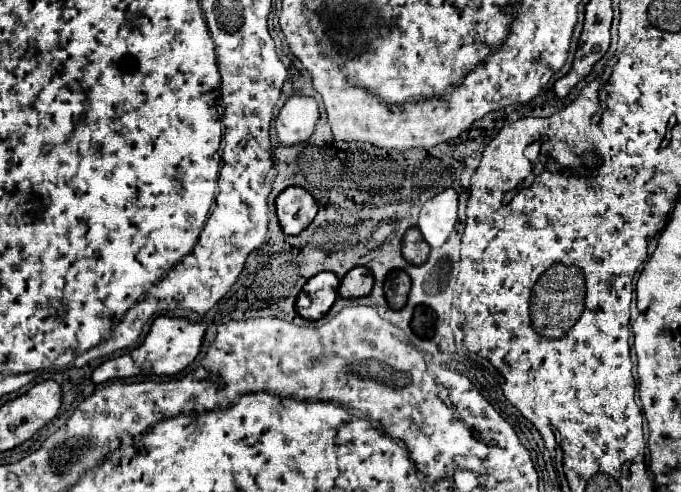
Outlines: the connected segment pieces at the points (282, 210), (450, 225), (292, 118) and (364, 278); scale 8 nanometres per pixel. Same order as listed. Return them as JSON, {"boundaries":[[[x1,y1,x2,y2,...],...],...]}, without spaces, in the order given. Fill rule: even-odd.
{"boundaries":[[[290,186,276,198,276,212,284,234,300,234,314,220,318,204,304,188]],[[452,188,436,194,422,206,418,228,432,248,440,248,446,242,446,238,454,230,456,212,458,212,458,194]],[[292,96,276,118,276,136,282,146,306,142,318,122,318,104,314,98]],[[352,268,352,272,348,272,348,276,342,278,340,282,340,288,338,288,338,294,342,298,362,298,362,296,368,296,370,290,374,286,374,274,372,270,368,268]]]}

